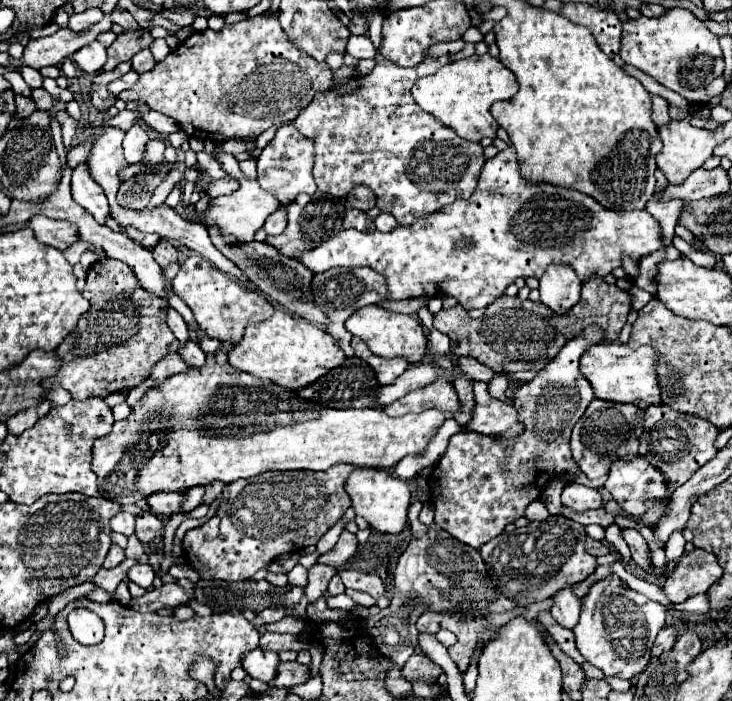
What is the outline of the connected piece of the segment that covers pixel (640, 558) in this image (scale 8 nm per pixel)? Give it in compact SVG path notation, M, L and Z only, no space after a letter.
M624 528L624 530L622 530L622 536L624 536L624 540L626 540L628 546L630 546L632 560L634 560L640 568L644 568L646 572L654 572L652 562L646 560L648 546L646 546L646 540L642 538L642 534L640 534L638 530L634 530L634 528Z

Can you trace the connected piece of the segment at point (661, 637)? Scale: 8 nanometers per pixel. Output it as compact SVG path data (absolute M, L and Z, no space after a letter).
M664 626L664 630L660 630L660 634L658 634L658 638L656 638L656 642L654 642L652 650L650 650L652 658L658 658L662 652L672 650L672 646L676 642L676 636L678 634L676 634L676 630L672 626Z

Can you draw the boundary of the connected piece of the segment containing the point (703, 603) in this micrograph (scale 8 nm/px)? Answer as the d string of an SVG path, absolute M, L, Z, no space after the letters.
M698 594L689 598L681 604L676 605L674 609L682 612L686 611L690 613L709 615L711 608L709 608L710 604L706 599L707 597L705 594Z

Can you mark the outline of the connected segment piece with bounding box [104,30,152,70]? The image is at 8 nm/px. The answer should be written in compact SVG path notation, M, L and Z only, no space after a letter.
M148 30L122 32L108 48L108 60L104 70L114 70L120 62L130 60L134 54L138 54L142 48L148 48L150 44L152 44L152 36L148 34Z

